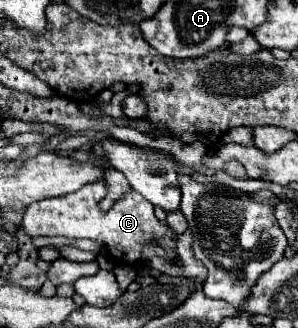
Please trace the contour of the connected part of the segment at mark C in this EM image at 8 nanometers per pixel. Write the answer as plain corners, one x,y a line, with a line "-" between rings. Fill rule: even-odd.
104,180
90,182
82,186
80,190
34,202
24,212
24,232
30,236
66,236
66,238
90,238
96,242
102,242
112,258
120,264
145,263
154,256
164,258
168,262
174,262
178,258
176,244
178,244
178,232
174,232
168,222
162,222
154,216
154,208
148,200
144,200
142,194
136,190
128,190
124,198
114,202
114,206
104,214
98,208
98,202
108,194
108,186

